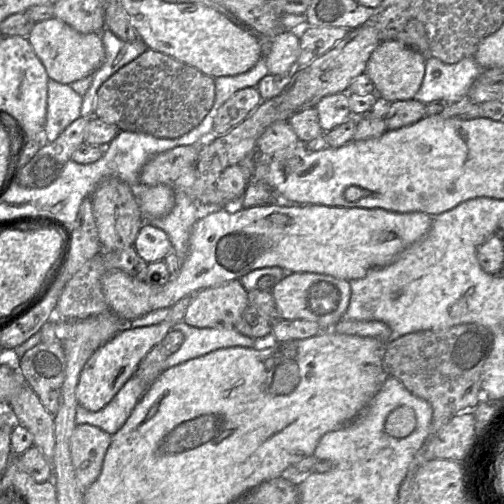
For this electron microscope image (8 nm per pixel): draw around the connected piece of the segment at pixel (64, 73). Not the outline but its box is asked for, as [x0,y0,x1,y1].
[26,18,105,84]

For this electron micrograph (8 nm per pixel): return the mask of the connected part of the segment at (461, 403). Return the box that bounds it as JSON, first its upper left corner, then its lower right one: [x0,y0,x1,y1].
[383,323,492,437]

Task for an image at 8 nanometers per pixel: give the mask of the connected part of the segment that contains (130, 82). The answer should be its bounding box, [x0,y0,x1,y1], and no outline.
[95,49,215,138]

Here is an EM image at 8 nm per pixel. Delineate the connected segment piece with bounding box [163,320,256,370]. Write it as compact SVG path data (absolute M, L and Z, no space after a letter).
M183 320L176 330L181 331L185 339L180 348L165 360L163 370L222 348L252 348L256 340L239 333L234 327L198 328L186 324Z

